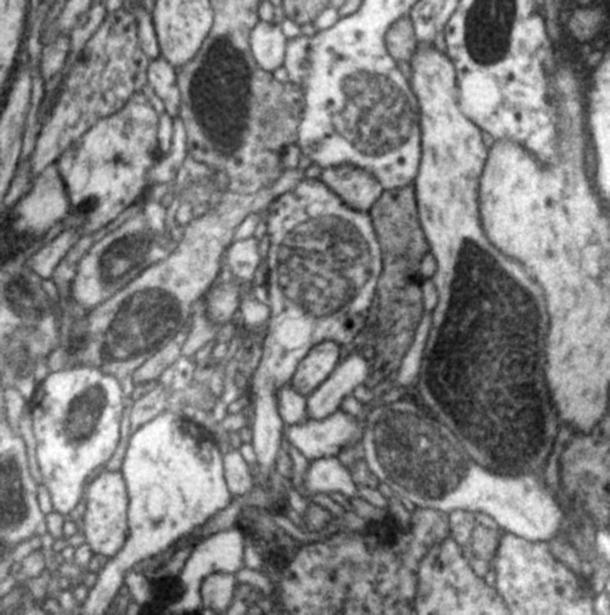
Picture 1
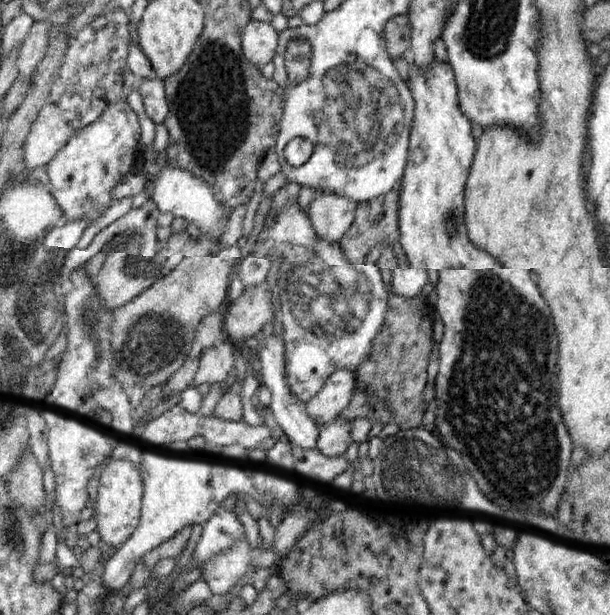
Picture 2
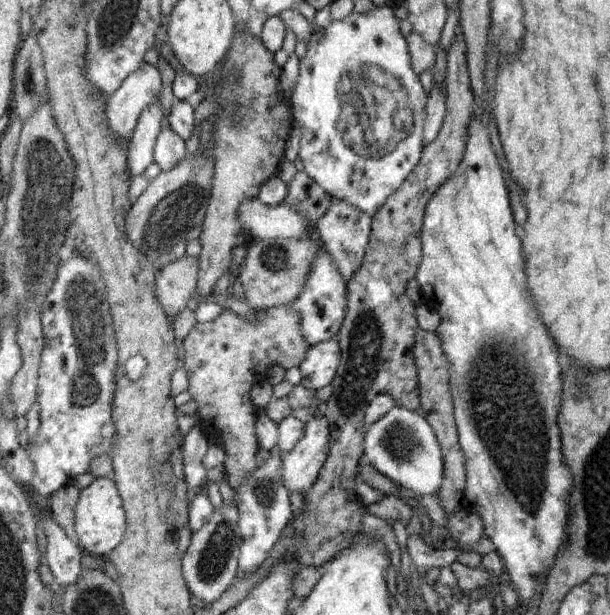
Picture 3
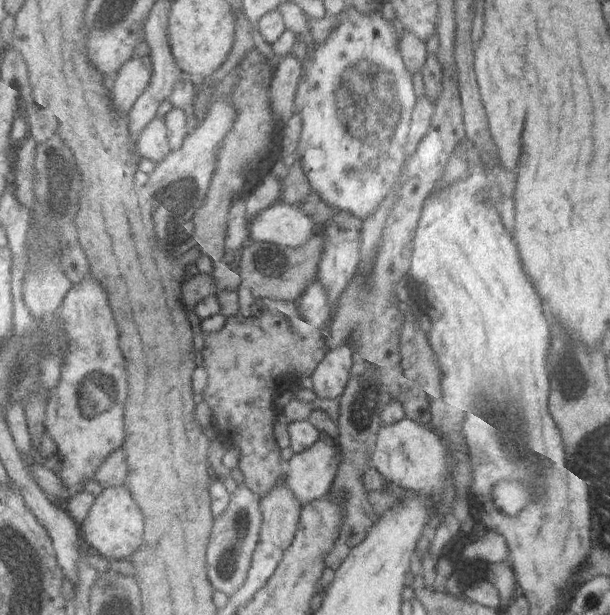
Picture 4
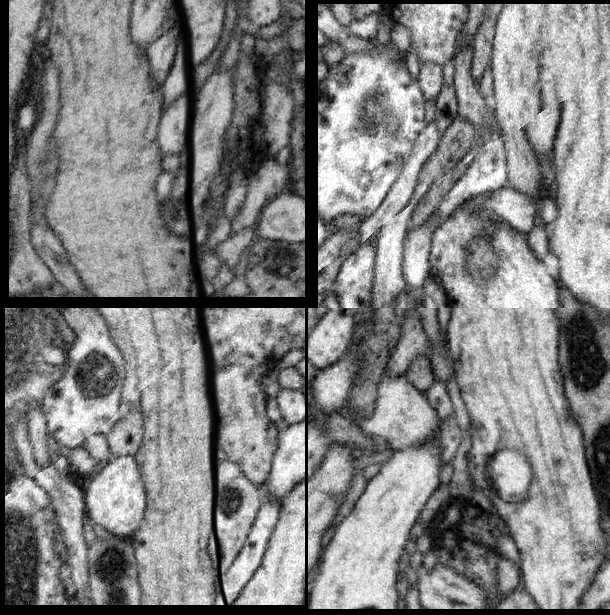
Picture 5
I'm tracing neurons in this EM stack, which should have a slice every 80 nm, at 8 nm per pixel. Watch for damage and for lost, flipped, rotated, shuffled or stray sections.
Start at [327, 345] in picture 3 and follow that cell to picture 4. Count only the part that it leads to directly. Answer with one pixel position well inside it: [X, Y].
[329, 381]

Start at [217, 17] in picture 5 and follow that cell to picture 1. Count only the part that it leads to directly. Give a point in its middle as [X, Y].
[182, 19]

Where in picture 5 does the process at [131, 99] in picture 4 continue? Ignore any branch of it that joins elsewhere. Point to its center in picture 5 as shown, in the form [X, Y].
[162, 52]

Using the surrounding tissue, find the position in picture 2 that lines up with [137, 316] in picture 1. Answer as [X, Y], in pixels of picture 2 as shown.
[146, 335]

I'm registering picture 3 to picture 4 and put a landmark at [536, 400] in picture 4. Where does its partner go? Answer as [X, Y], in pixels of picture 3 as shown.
[547, 404]

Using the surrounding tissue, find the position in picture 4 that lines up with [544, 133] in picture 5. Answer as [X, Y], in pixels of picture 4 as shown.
[513, 128]

